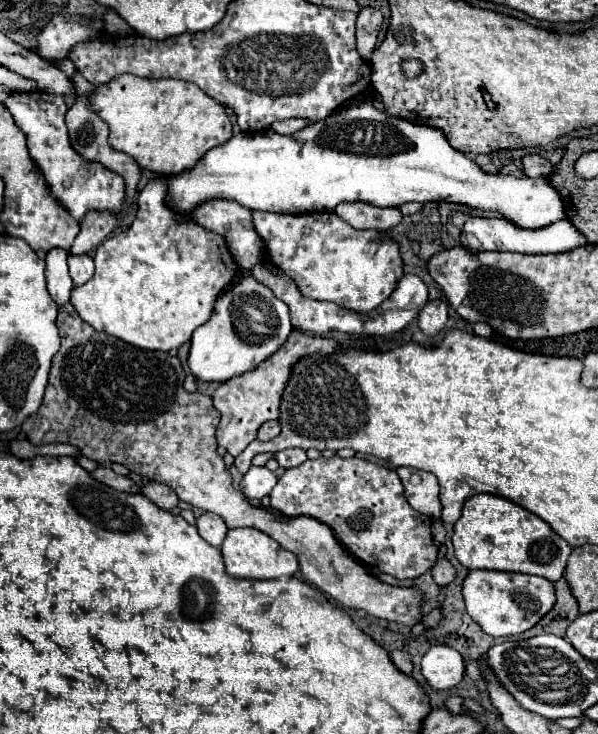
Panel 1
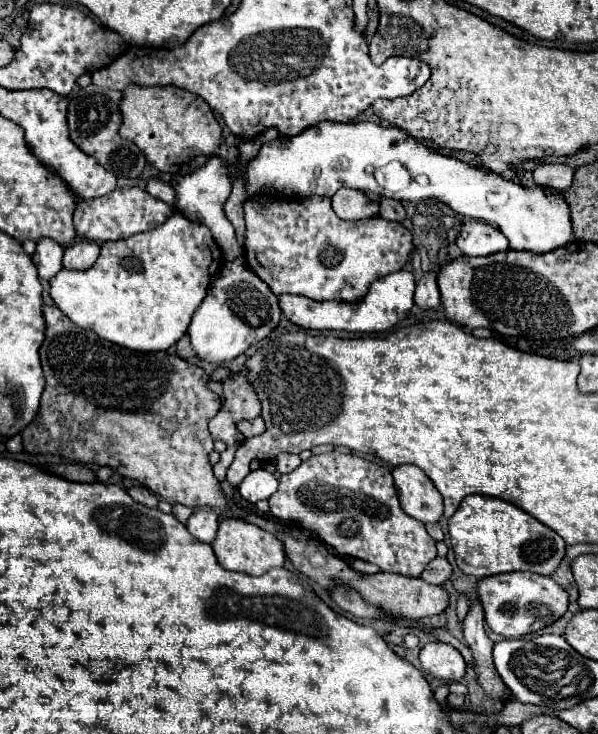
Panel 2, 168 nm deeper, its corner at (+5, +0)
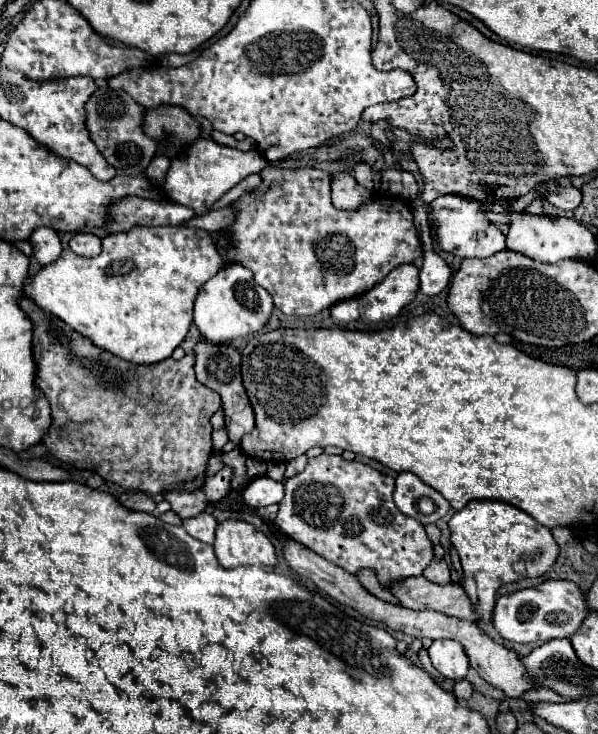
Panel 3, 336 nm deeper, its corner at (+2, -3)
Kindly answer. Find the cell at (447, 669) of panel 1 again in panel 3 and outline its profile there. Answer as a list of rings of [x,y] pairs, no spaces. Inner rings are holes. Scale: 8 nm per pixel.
[[[438,639],[428,649],[432,665],[444,675],[454,681],[464,679],[468,673],[468,655],[462,647],[462,643],[452,639]]]

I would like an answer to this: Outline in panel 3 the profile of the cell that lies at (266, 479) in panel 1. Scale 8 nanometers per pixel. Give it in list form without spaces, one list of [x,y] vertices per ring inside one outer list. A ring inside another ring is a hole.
[[[256,477],[252,483],[244,489],[244,501],[250,507],[266,507],[272,503],[280,503],[284,497],[284,485],[280,481],[274,481],[270,477]]]

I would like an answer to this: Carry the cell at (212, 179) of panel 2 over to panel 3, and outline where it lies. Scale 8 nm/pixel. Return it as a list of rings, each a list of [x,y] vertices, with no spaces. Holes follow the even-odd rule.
[[[200,137],[194,143],[190,143],[184,153],[172,159],[172,165],[164,181],[164,193],[176,203],[196,209],[196,213],[200,215],[206,211],[206,203],[208,207],[212,207],[212,203],[218,201],[226,191],[238,185],[244,177],[252,173],[260,173],[266,165],[268,161],[256,149],[240,151],[234,147],[222,147],[212,139]]]

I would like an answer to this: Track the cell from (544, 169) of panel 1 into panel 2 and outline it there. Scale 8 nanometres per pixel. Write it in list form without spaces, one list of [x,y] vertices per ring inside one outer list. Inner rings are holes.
[[[537,164],[533,170],[533,178],[541,186],[549,186],[553,190],[565,190],[571,186],[573,168],[567,164]]]

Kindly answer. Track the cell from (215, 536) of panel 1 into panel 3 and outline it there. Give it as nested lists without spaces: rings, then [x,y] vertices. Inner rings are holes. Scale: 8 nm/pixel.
[[[200,513],[196,517],[190,517],[190,519],[184,519],[182,521],[182,527],[198,541],[204,541],[204,543],[214,543],[214,531],[216,531],[216,519],[210,515],[210,513]]]

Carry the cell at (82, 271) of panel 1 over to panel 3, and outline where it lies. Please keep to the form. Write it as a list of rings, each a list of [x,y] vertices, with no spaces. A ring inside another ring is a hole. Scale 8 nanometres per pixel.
[[[76,233],[70,239],[70,249],[82,257],[96,257],[100,255],[102,249],[102,241],[98,235],[94,233]]]

